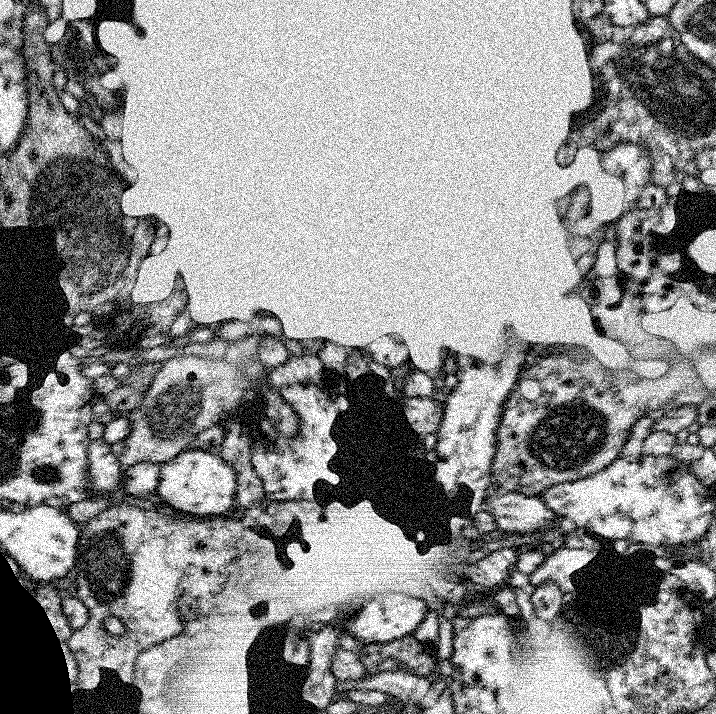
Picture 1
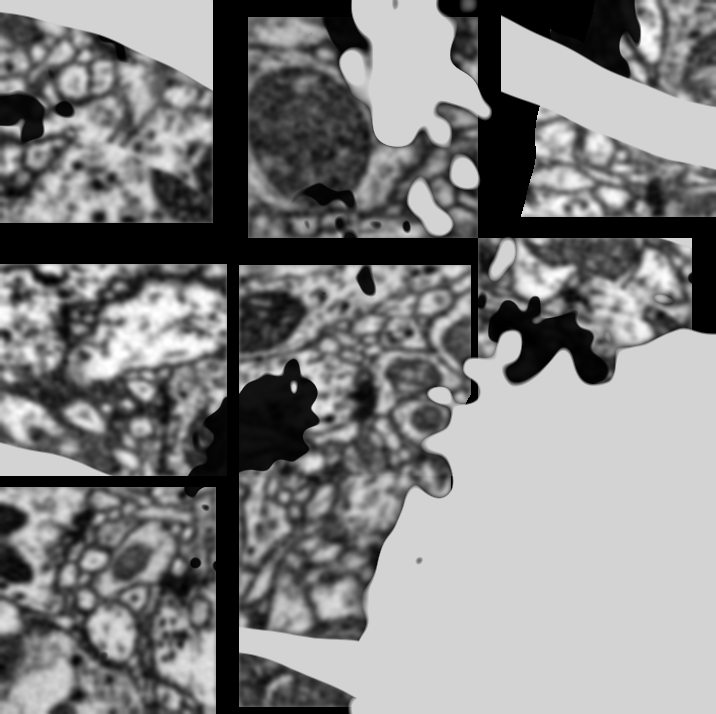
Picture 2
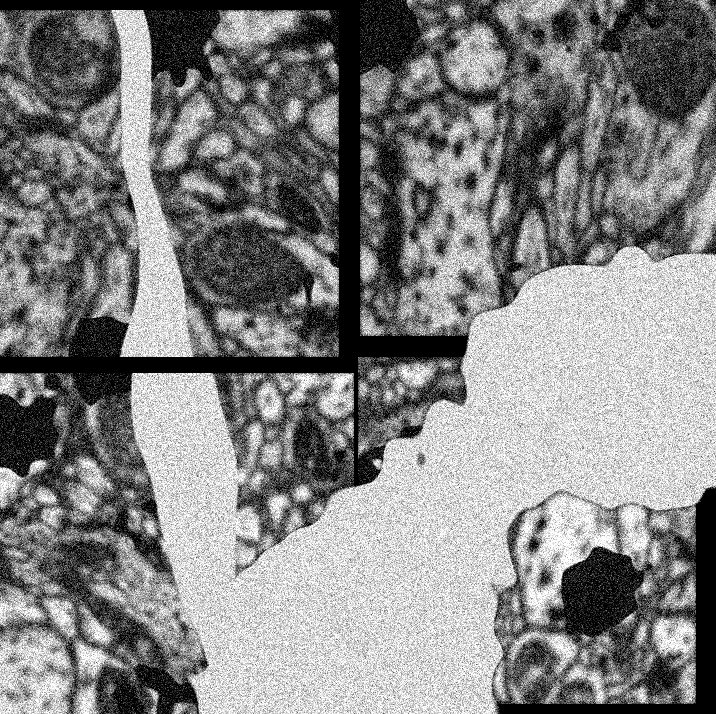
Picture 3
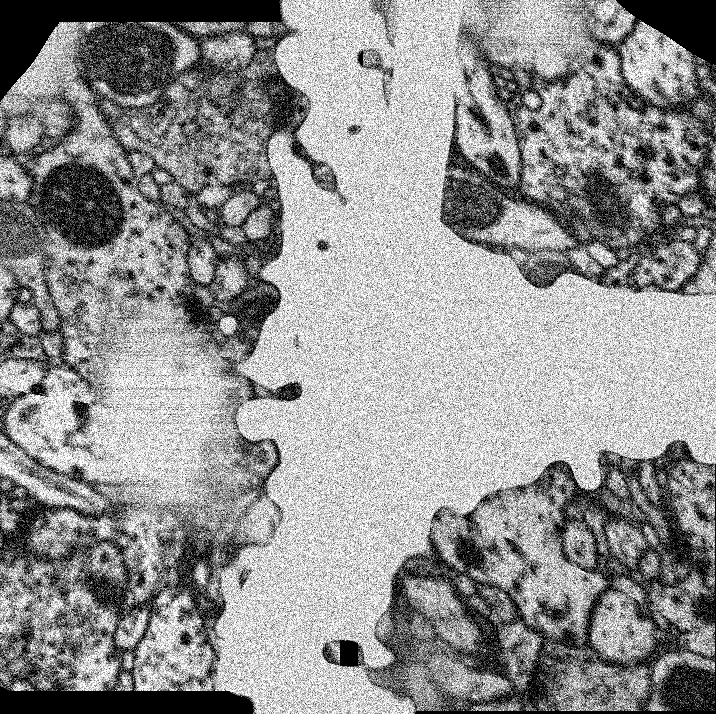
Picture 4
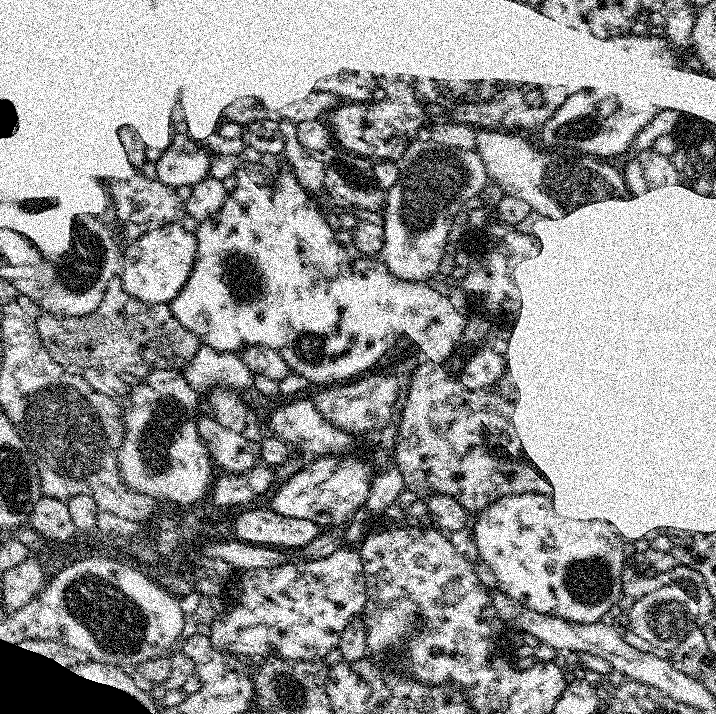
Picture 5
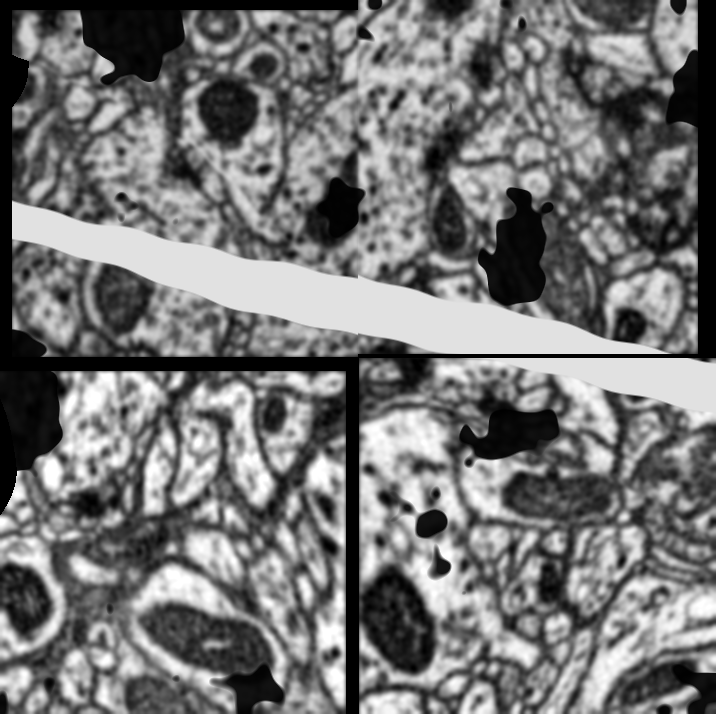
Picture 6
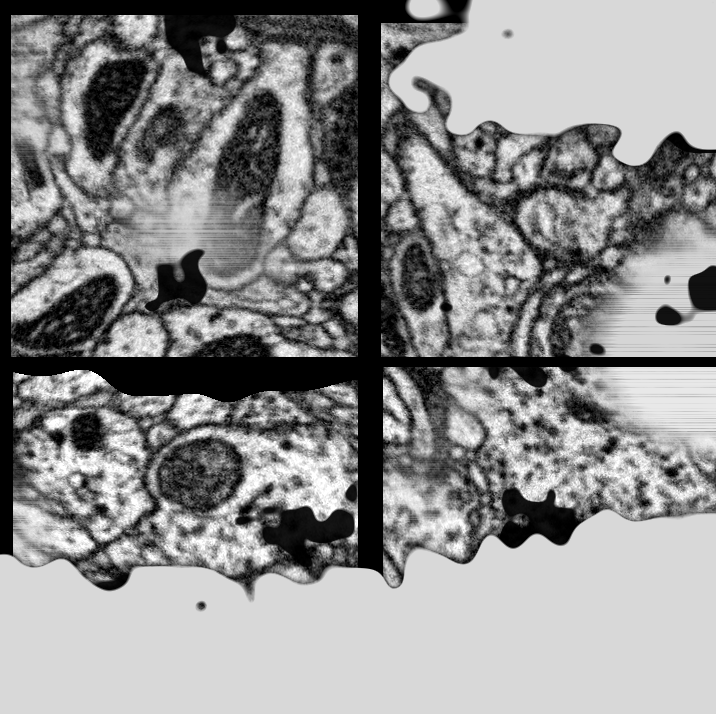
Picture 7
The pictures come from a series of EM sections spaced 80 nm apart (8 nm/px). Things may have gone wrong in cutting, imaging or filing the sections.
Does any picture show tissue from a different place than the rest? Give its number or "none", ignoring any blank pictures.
none

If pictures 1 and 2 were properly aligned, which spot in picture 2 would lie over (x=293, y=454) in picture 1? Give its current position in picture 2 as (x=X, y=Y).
(x=188, y=637)

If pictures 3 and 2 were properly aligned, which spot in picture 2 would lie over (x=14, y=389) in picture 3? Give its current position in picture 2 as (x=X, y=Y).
(x=31, y=337)

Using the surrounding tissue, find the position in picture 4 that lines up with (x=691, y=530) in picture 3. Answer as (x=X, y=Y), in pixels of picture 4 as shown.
(x=26, y=541)

